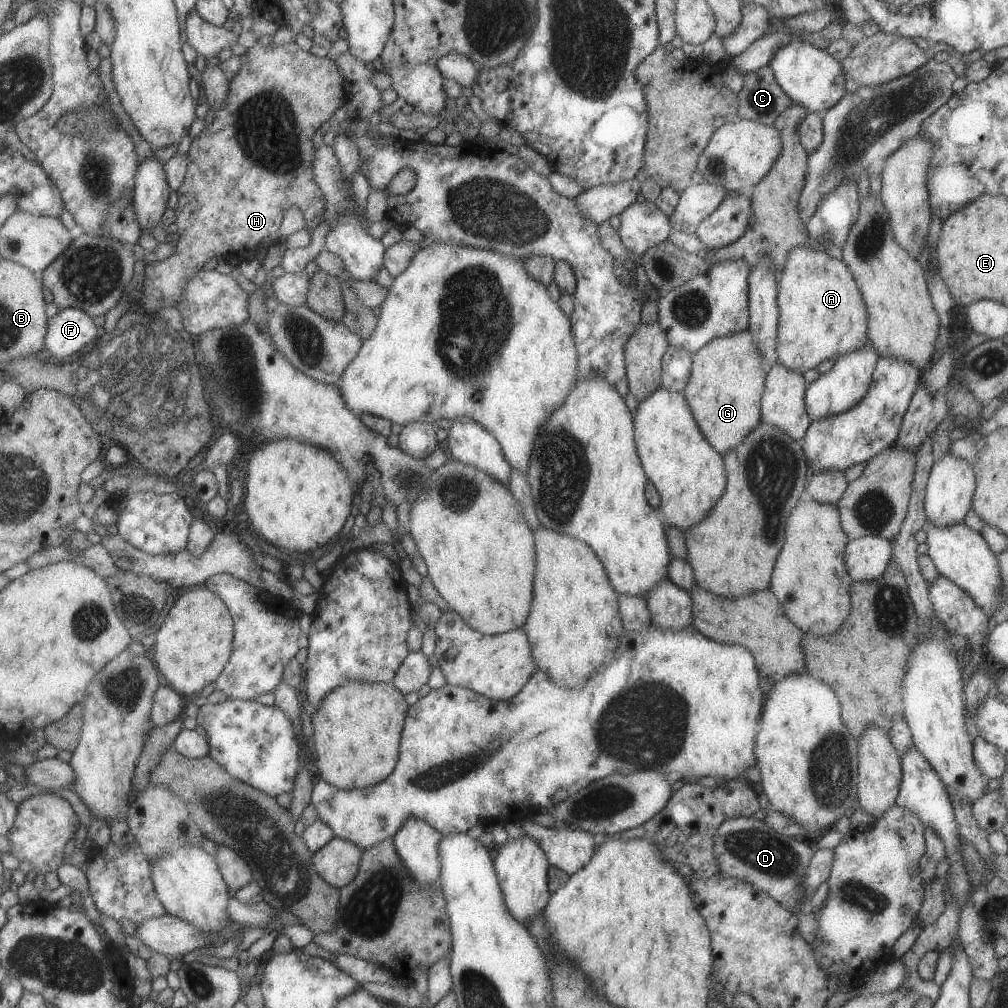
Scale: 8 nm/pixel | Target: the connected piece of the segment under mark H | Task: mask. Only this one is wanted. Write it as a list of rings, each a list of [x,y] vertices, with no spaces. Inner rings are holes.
[[[296,41],[286,44],[270,44],[268,46],[262,46],[256,44],[254,47],[250,47],[243,55],[240,55],[242,60],[240,74],[236,74],[230,81],[228,89],[228,98],[226,98],[226,104],[224,108],[218,108],[214,111],[214,122],[204,127],[204,130],[194,138],[191,142],[191,147],[188,153],[188,168],[186,178],[182,181],[180,188],[177,190],[177,196],[179,201],[175,208],[175,223],[178,226],[178,234],[180,240],[176,244],[174,254],[171,254],[164,260],[158,260],[158,262],[148,262],[145,264],[145,278],[143,280],[141,291],[142,298],[139,301],[139,309],[151,314],[157,315],[158,312],[170,306],[177,307],[182,302],[182,294],[186,290],[186,284],[190,282],[191,278],[194,278],[198,272],[204,268],[204,264],[210,259],[222,258],[226,254],[240,254],[240,256],[248,256],[248,254],[254,254],[254,250],[259,252],[258,248],[264,244],[264,242],[275,243],[280,241],[280,224],[282,224],[282,218],[288,209],[292,206],[302,212],[305,221],[305,228],[313,230],[324,219],[324,208],[326,201],[324,200],[322,191],[316,181],[314,180],[313,173],[313,160],[315,159],[315,148],[313,143],[314,134],[324,122],[332,119],[334,113],[344,102],[344,78],[342,78],[342,72],[338,68],[338,63],[333,57],[318,57],[312,54],[310,51],[305,51],[298,47]]]

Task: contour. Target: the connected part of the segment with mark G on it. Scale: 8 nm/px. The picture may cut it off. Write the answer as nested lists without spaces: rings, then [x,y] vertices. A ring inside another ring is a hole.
[[[749,329],[712,338],[693,354],[690,380],[684,396],[702,434],[721,455],[734,450],[734,446],[738,446],[738,442],[742,442],[746,434],[760,424],[766,378],[762,354],[758,352]]]

